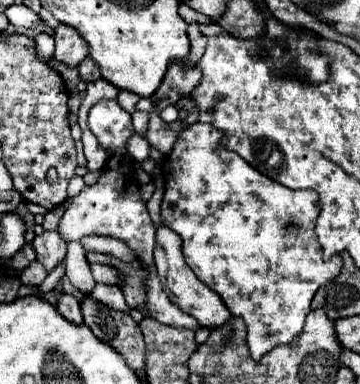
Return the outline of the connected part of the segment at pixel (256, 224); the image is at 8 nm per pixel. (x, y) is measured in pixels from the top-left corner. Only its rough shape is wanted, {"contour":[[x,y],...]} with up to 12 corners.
{"contour":[[212,125],[162,161],[162,225],[258,361],[342,269],[318,193]]}

